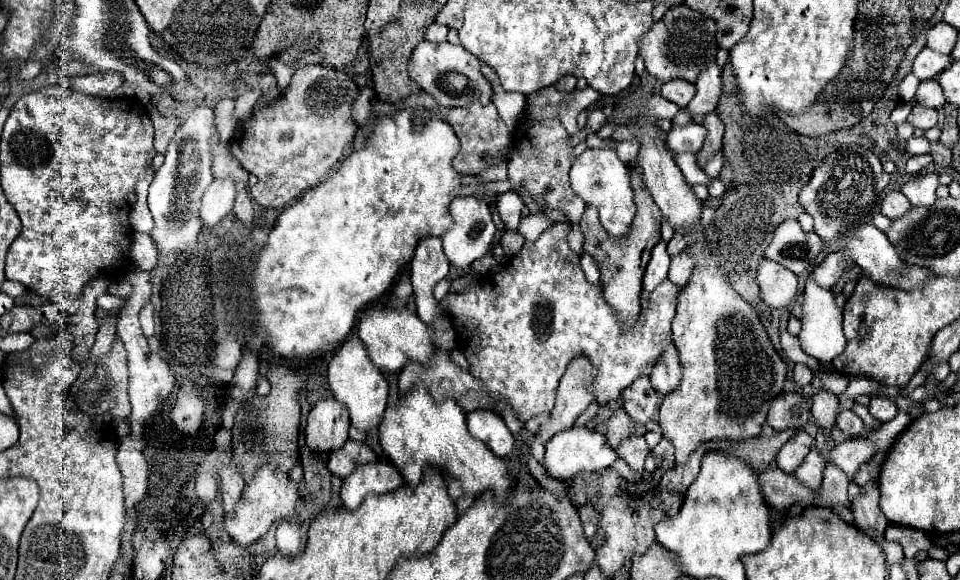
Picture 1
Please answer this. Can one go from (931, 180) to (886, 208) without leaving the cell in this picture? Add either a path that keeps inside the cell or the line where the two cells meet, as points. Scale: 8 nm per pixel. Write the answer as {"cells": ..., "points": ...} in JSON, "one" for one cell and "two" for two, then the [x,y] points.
{"cells":"two","points":[[897,188],[906,196],[906,199],[908,199],[908,201],[911,203],[911,206]]}

